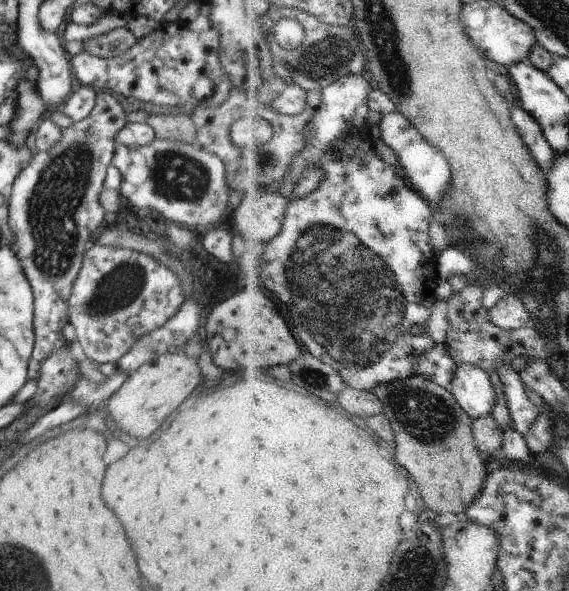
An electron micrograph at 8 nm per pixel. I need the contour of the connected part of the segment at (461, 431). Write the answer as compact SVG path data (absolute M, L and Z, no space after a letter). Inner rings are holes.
M415 375L398 383L384 384L373 392L384 402L385 414L389 417L396 432L396 459L407 472L414 474L414 478L422 486L428 506L438 508L442 514L446 512L465 518L473 505L481 498L493 468L479 448L473 428L475 424L473 417L466 412L449 389L435 384L423 375Z

